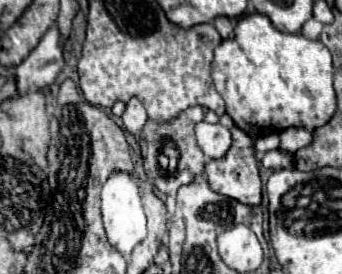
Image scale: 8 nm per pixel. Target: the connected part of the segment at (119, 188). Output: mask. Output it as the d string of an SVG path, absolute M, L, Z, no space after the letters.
M114 170L110 178L102 186L102 218L104 218L104 228L108 234L110 244L118 248L124 256L132 252L136 244L140 244L146 238L146 216L140 204L140 188L134 182L134 178L128 172Z

